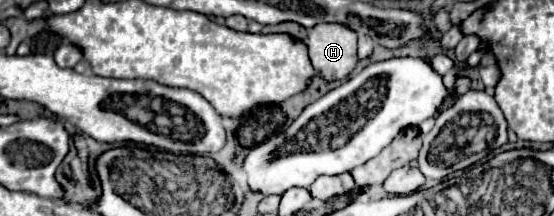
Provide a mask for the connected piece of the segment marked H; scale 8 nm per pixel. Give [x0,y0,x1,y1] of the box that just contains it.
[307,23,357,81]

